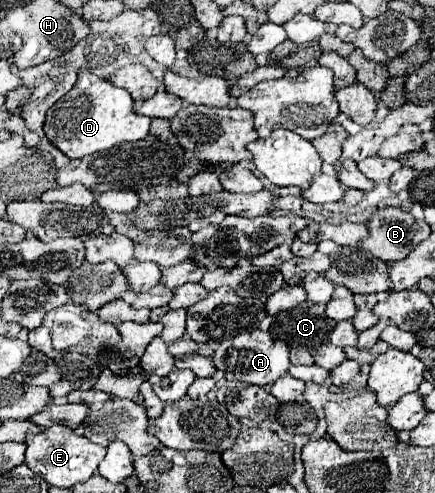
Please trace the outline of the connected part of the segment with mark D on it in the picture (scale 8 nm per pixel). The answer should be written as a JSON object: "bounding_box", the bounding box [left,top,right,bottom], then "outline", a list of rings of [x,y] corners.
{"bounding_box":[44,69,150,159],"outline":[[[80,69],[76,85],[46,113],[44,133],[46,137],[70,159],[82,159],[98,151],[112,149],[126,141],[146,139],[150,133],[150,117],[142,117],[134,111],[134,99],[126,89],[112,85],[88,69]]]}

